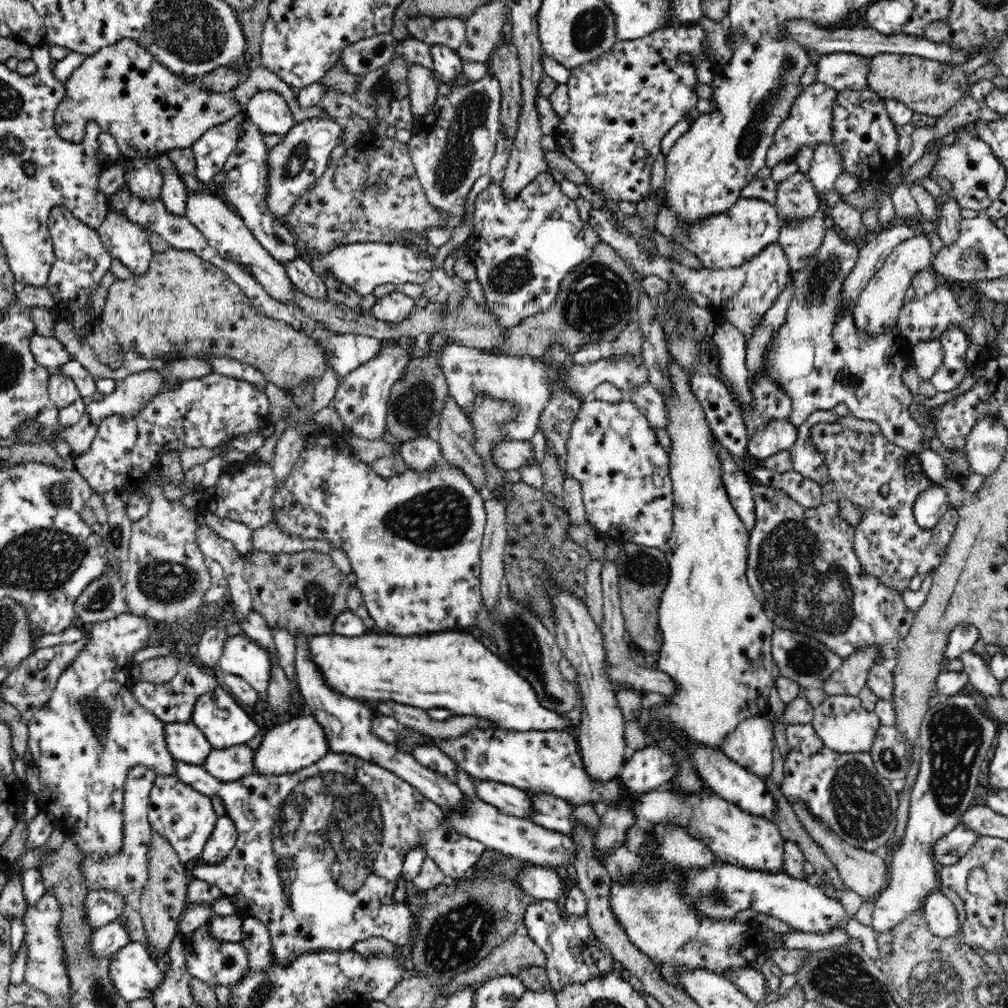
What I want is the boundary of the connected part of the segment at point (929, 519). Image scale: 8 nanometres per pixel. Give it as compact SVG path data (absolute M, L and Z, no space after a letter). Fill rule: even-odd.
M932 483L928 486L928 490L924 490L918 498L916 498L913 506L913 513L917 525L922 530L932 530L940 518L944 516L944 512L951 506L946 490L940 485Z

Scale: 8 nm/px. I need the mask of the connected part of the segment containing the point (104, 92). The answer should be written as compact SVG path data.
M129 38L86 56L64 83L65 96L54 111L57 133L79 143L90 121L111 134L126 159L152 158L175 148L191 147L207 130L243 112L232 93L207 90L200 78L173 74L147 47Z

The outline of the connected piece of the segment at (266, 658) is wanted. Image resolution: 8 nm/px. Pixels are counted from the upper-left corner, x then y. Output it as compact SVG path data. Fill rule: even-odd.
M241 635L226 639L217 671L241 676L259 695L259 702L268 702L271 670L271 654L264 647Z

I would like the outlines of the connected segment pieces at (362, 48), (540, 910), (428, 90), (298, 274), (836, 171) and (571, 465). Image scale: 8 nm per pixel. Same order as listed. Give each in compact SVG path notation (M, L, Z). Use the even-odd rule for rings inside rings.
M391 33L377 34L347 46L341 52L339 62L350 74L365 76L390 64L398 43Z
M541 900L536 903L531 903L524 914L525 927L523 932L546 954L546 969L547 976L553 991L557 994L568 984L572 982L588 982L599 977L605 978L608 974L616 971L615 959L612 953L597 937L590 927L590 922L587 916L571 916L566 917L561 913L559 904L553 900Z
M414 64L408 69L407 84L410 106L416 120L428 111L429 106L438 98L438 83L434 79L434 72L422 66Z
M302 255L293 261L285 262L284 268L294 287L312 298L327 300L324 281L312 270L309 261Z
M816 144L813 148L811 166L806 175L819 196L822 217L828 210L831 210L824 196L826 192L835 190L834 182L840 173L842 173L842 159L840 159L840 153L836 151L836 147L832 147L832 144Z
M592 397L584 400L582 402L582 408L580 408L580 413L572 424L571 434L568 440L567 466L563 472L566 478L572 478L580 482L584 502L585 522L593 526L601 538L610 538L620 546L631 542L637 545L661 548L672 536L674 498L669 469L669 453L659 444L655 429L649 424L649 420L644 417L644 414L636 407L634 402L624 399L617 403L610 403L602 402Z

